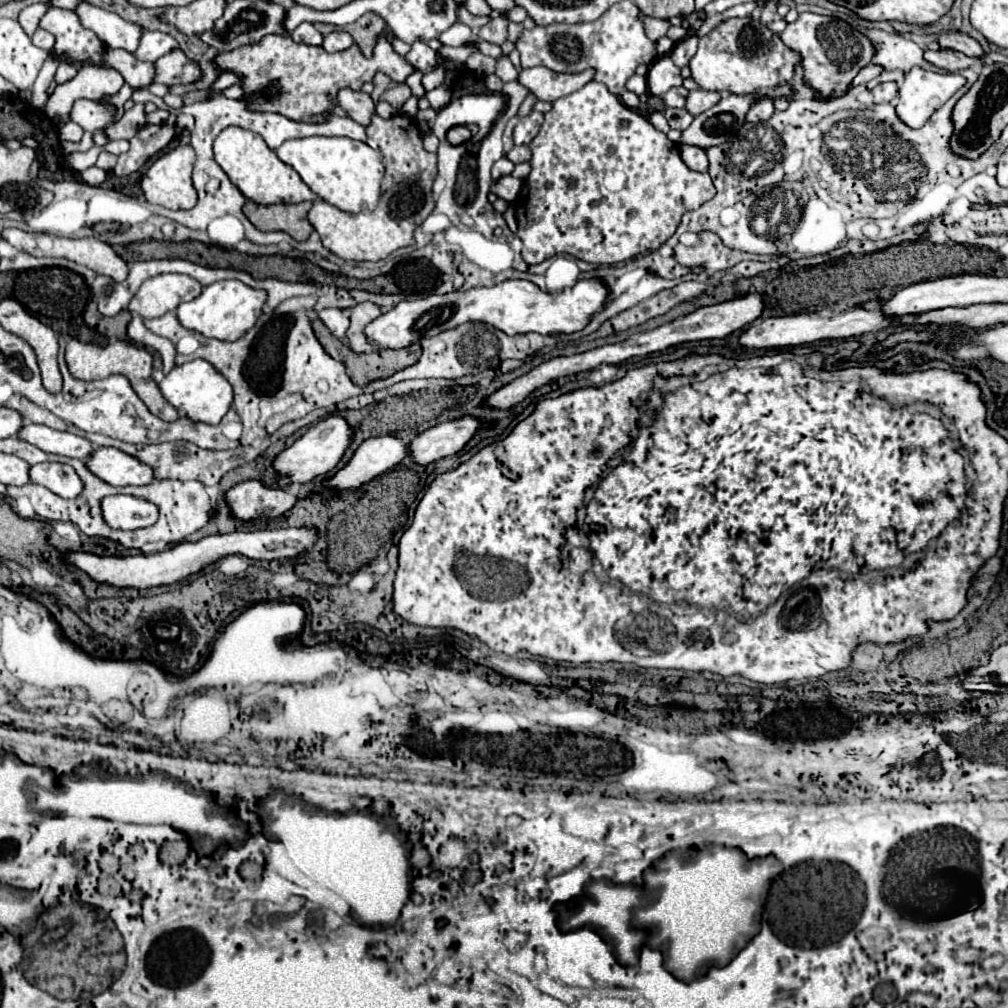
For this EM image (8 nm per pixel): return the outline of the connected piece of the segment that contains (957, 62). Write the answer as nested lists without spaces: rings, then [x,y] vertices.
[[[939,49],[939,51],[925,51],[925,59],[933,63],[935,67],[941,67],[945,71],[961,71],[967,67],[981,67],[983,59],[981,57],[965,57],[961,51],[953,49]]]

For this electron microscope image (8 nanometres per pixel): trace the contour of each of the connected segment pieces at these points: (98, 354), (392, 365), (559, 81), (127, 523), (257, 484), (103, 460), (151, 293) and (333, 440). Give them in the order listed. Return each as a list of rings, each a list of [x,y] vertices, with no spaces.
[[[71,339],[67,343],[65,359],[67,359],[69,371],[71,371],[71,375],[75,379],[93,381],[93,379],[105,379],[105,377],[109,377],[113,373],[125,375],[131,381],[131,387],[135,389],[135,393],[149,407],[151,413],[155,413],[163,421],[175,421],[177,419],[177,409],[173,409],[173,405],[169,405],[169,401],[165,401],[163,393],[159,391],[159,385],[151,377],[153,357],[143,347],[137,347],[137,345],[127,343],[127,341],[111,341],[107,347],[99,347],[99,345],[91,345],[91,343],[81,343],[79,339]]]
[[[315,319],[315,321],[313,321],[313,331],[315,331],[319,343],[323,345],[323,349],[325,349],[333,359],[337,359],[337,361],[341,359],[341,361],[345,363],[349,379],[351,379],[355,385],[359,385],[359,387],[361,387],[361,385],[367,385],[369,381],[375,381],[375,379],[385,379],[385,377],[389,377],[389,375],[393,375],[393,373],[397,373],[397,371],[401,371],[401,369],[413,365],[413,363],[421,357],[421,345],[419,345],[419,343],[413,343],[413,345],[409,345],[409,347],[405,347],[405,349],[381,349],[381,351],[371,351],[371,353],[353,353],[353,351],[349,349],[349,345],[345,345],[343,341],[339,341],[337,337],[333,337],[333,335],[329,333],[329,329],[325,329],[325,323],[323,323],[321,319]]]
[[[531,67],[519,73],[519,81],[531,93],[535,93],[537,99],[549,103],[581,89],[591,79],[593,79],[593,69],[585,69],[581,73],[553,73],[551,69],[545,67]]]
[[[113,495],[101,501],[105,521],[115,529],[139,529],[157,523],[159,509],[151,501],[133,495]]]
[[[251,479],[229,489],[227,503],[237,519],[249,521],[257,517],[283,515],[297,503],[297,495],[281,487],[267,487],[261,479]]]
[[[99,447],[87,459],[89,469],[111,485],[149,485],[155,481],[151,465],[113,447]]]
[[[161,273],[145,281],[129,301],[129,311],[145,319],[161,317],[167,311],[175,311],[179,303],[191,301],[201,293],[201,283],[181,273]]]
[[[329,415],[321,419],[317,425],[313,425],[305,435],[301,435],[289,449],[285,449],[273,463],[275,471],[281,475],[281,485],[289,483],[309,483],[317,475],[325,475],[331,471],[343,457],[343,453],[353,443],[355,429],[347,423],[343,415]]]

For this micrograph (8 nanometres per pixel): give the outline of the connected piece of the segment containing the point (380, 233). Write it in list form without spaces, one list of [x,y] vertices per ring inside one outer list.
[[[375,113],[365,129],[367,145],[379,149],[385,163],[385,179],[381,185],[385,191],[377,209],[351,215],[323,199],[317,199],[309,211],[309,221],[321,235],[323,245],[345,261],[381,261],[389,253],[411,245],[415,227],[419,227],[435,209],[431,187],[437,177],[437,155],[423,149],[423,135],[417,121],[403,115],[383,119]]]

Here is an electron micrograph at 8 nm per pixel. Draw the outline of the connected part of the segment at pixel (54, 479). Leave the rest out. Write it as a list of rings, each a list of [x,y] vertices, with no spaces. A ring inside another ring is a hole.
[[[39,463],[33,465],[29,473],[33,483],[39,483],[65,499],[77,497],[85,487],[81,477],[75,473],[75,469],[65,463]]]

